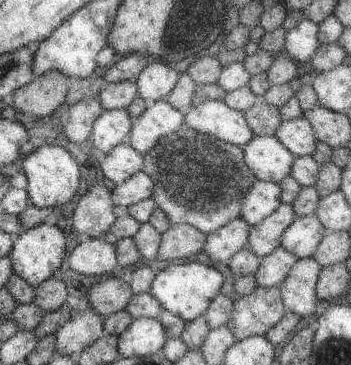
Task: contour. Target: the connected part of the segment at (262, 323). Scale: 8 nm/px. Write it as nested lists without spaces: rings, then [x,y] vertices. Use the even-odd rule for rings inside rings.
[[[257,286],[251,293],[236,297],[226,326],[236,340],[247,336],[262,336],[286,311],[277,286]]]

